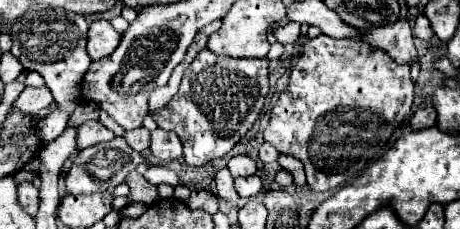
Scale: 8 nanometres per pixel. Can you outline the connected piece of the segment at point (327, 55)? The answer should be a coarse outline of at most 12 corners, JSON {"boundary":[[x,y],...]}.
{"boundary":[[303,44],[265,142],[339,188],[411,112],[409,66]]}

